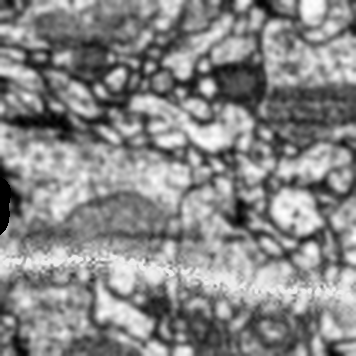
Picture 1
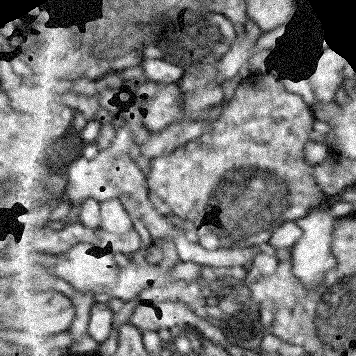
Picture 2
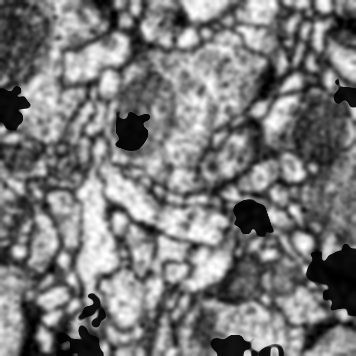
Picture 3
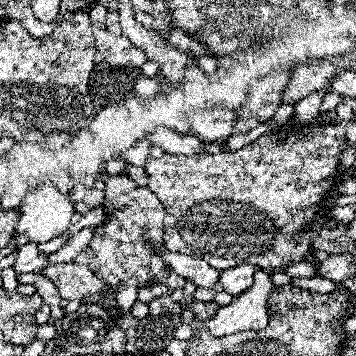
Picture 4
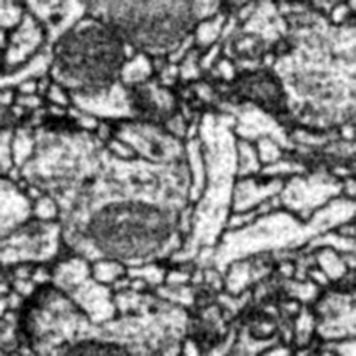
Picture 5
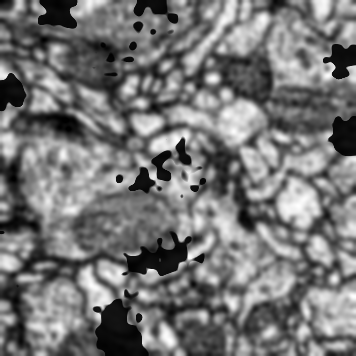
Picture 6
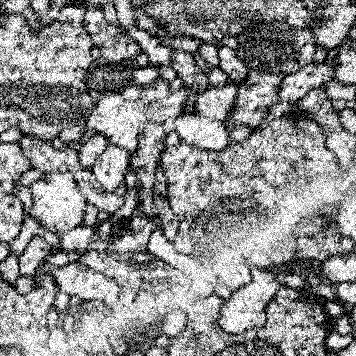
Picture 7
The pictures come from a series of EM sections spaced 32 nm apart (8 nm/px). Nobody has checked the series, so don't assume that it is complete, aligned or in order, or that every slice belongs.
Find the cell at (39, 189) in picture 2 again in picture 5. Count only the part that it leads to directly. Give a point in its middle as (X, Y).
(332, 74)

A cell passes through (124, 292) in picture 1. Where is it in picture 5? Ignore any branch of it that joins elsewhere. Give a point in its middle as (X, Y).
(107, 272)

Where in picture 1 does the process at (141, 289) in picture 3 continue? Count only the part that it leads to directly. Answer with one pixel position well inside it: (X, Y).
(295, 210)

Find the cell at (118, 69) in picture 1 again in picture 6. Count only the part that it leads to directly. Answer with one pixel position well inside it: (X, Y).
(130, 89)

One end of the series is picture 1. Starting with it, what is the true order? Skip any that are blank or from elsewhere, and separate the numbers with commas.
1, 4, 6, 7, 2, 3, 5

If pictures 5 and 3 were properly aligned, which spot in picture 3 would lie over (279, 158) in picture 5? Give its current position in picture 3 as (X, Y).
(167, 280)

